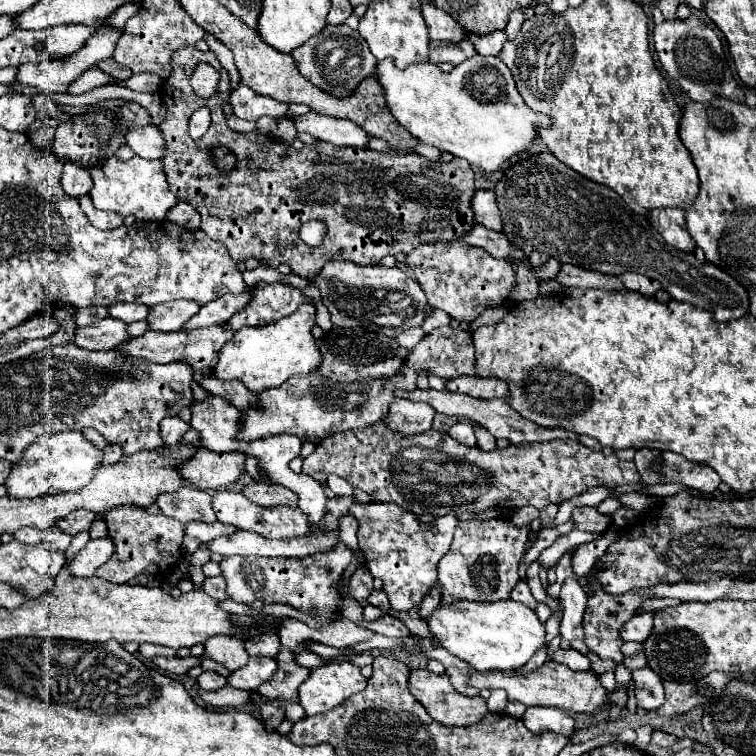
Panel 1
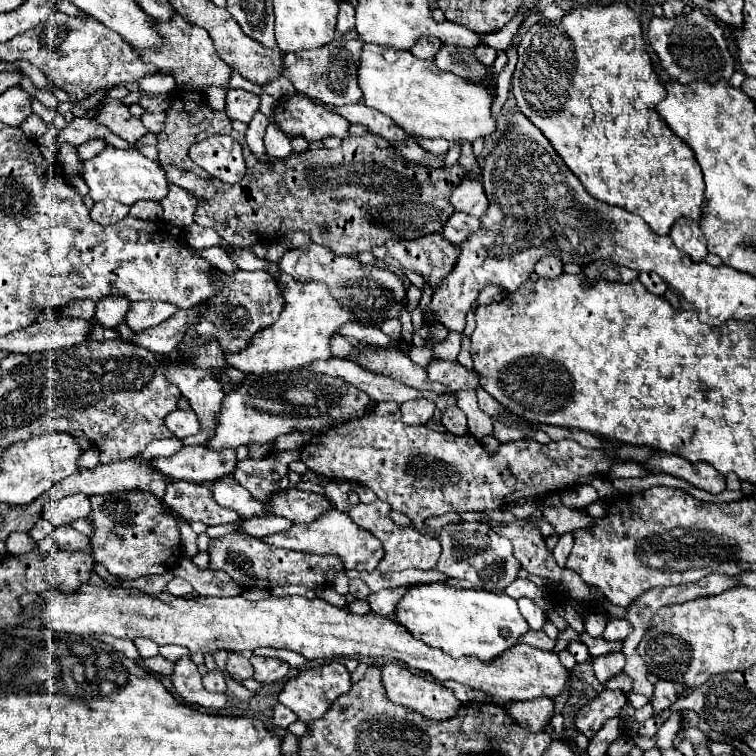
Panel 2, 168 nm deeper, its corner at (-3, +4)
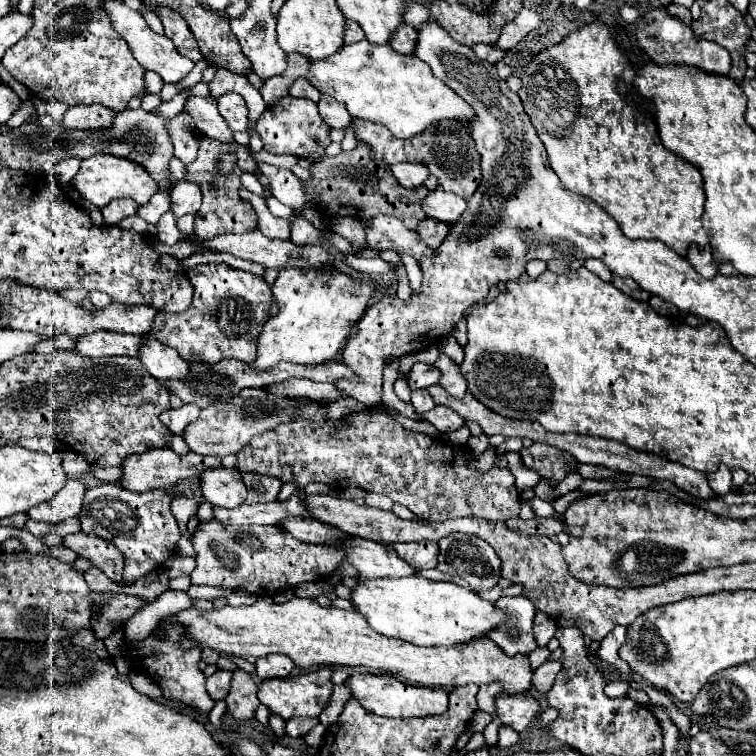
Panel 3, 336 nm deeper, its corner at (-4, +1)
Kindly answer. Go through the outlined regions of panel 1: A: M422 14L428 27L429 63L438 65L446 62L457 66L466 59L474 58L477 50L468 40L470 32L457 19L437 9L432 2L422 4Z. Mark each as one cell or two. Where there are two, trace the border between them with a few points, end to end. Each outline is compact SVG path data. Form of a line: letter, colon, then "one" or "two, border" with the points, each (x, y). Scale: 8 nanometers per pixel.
A: two, border (467, 40), (440, 40), (430, 43)

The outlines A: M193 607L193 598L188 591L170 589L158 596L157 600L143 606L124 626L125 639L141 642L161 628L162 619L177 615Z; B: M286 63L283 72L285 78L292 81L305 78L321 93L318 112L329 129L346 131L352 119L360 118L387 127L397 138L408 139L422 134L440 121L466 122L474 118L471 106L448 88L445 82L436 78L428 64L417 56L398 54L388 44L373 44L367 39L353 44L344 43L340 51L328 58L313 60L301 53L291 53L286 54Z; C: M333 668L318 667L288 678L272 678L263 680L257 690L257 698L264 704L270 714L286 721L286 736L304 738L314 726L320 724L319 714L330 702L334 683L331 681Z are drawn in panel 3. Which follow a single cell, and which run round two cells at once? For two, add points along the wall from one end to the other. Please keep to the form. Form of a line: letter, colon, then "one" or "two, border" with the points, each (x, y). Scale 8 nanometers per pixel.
A: one
B: two, border (322, 95), (325, 94), (337, 99), (352, 118)
C: two, border (317, 718), (296, 716), (285, 720)

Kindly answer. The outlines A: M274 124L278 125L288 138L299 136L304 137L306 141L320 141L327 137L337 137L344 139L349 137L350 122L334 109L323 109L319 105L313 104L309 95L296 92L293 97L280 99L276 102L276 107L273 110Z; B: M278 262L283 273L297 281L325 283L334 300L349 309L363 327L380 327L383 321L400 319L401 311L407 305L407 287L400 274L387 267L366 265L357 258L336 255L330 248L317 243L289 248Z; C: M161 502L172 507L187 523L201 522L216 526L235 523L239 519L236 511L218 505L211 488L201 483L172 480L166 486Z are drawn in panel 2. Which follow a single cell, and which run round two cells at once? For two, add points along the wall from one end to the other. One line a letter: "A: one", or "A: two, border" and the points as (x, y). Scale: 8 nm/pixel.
A: one
B: one
C: one

